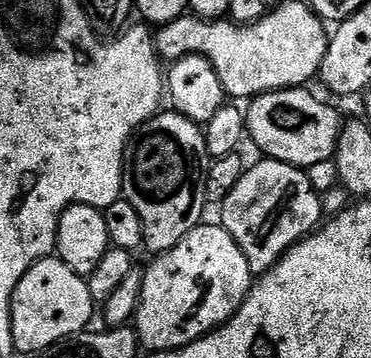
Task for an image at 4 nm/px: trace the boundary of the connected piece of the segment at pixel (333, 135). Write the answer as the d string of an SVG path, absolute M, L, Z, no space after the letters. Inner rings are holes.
M289 87L286 91L267 91L258 95L247 104L244 111L244 125L247 138L261 152L261 156L277 159L286 165L294 165L307 169L314 165L322 165L322 161L332 159L336 154L338 137L342 126L342 118L332 107L327 107L316 95L311 95L304 87Z

